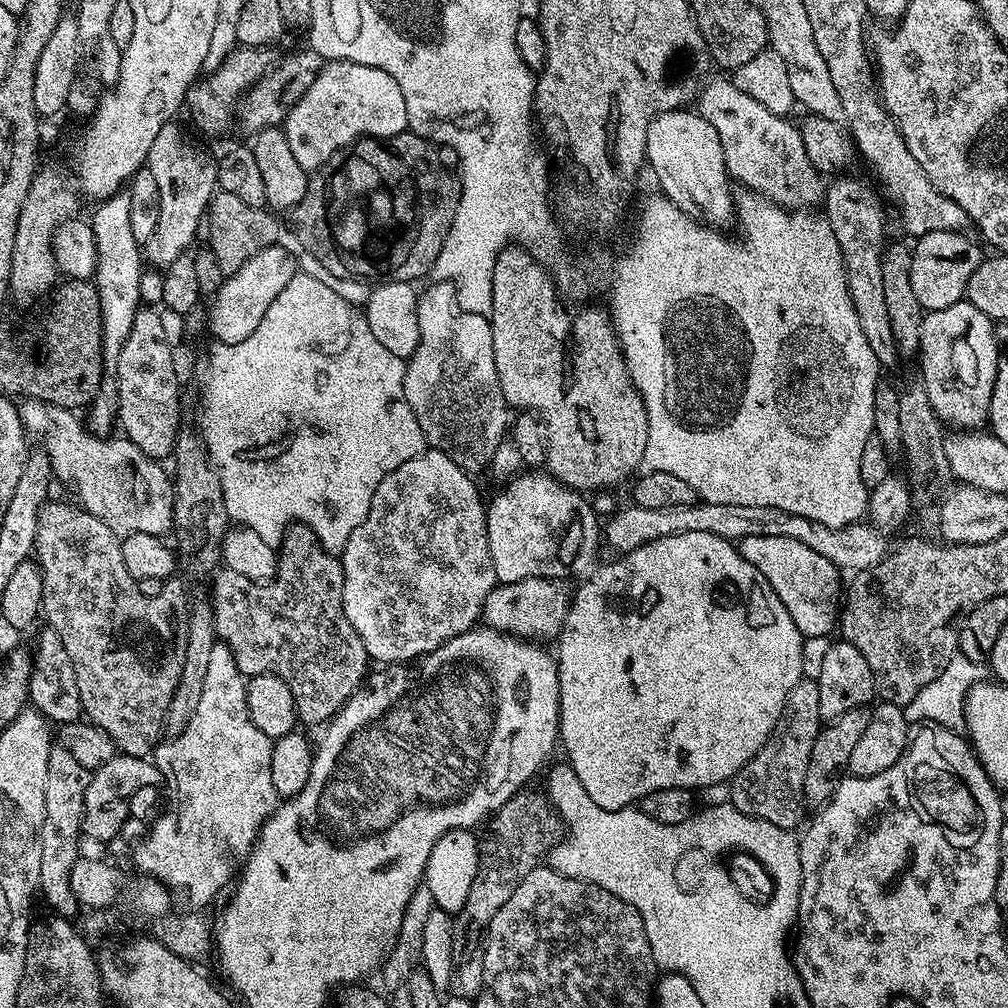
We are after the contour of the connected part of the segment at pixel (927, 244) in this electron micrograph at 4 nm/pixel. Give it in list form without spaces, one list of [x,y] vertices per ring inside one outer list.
[[[934,230],[915,241],[910,266],[910,286],[914,286],[914,295],[918,297],[925,313],[946,310],[946,306],[954,306],[959,300],[965,299],[970,274],[978,270],[982,259],[979,246],[968,234],[964,230]]]

